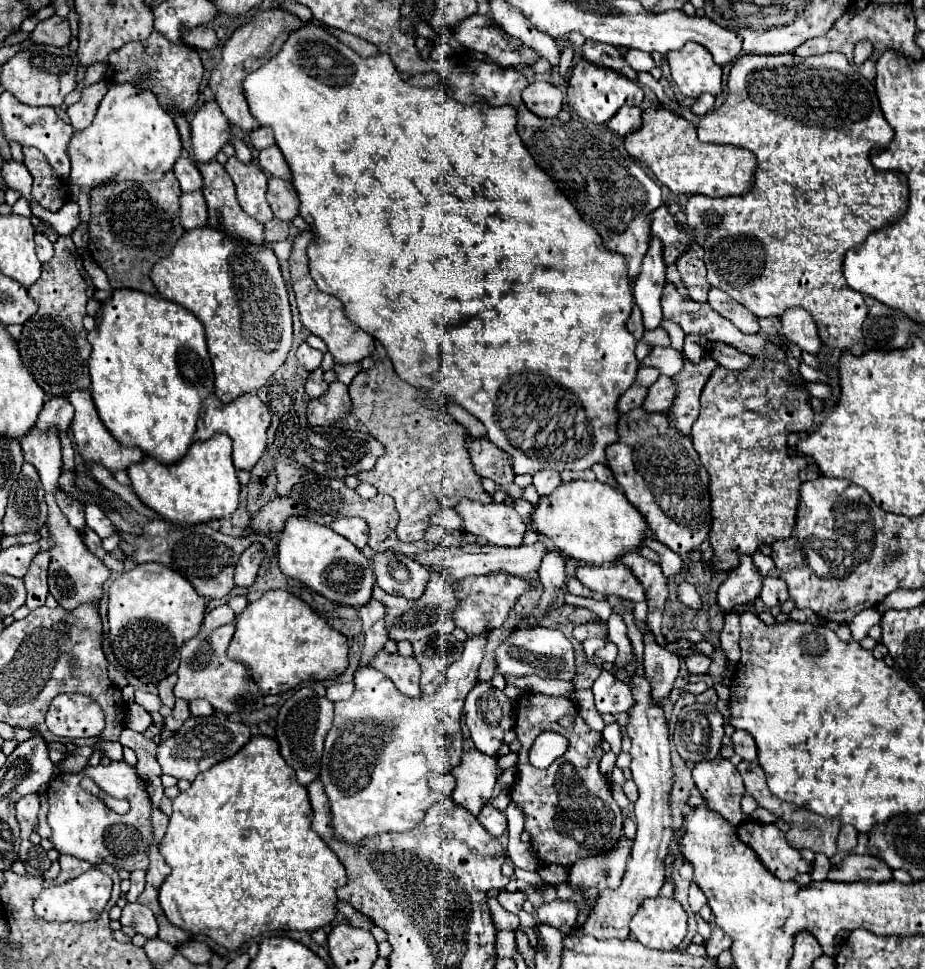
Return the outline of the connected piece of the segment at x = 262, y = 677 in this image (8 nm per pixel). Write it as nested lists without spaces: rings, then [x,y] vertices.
[[[270,590],[238,616],[228,656],[250,670],[262,694],[284,694],[308,680],[340,676],[348,668],[348,640],[304,600],[286,590]]]

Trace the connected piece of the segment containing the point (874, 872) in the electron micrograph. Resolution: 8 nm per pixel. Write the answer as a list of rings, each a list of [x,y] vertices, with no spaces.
[[[846,856],[844,862],[834,866],[828,872],[828,880],[832,882],[888,882],[892,880],[892,870],[876,856]]]

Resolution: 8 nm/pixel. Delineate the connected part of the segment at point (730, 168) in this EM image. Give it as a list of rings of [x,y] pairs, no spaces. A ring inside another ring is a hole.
[[[646,108],[642,112],[640,130],[626,134],[624,146],[632,158],[646,164],[654,176],[674,194],[706,194],[706,196],[740,196],[752,190],[756,156],[738,146],[704,144],[696,136],[696,126],[666,108]]]

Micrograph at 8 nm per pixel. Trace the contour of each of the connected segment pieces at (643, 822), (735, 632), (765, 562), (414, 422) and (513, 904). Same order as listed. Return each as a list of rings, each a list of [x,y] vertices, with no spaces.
[[[632,676],[634,688],[632,696],[636,700],[636,706],[630,710],[630,722],[628,722],[628,736],[632,738],[632,780],[636,782],[640,790],[640,798],[634,804],[634,816],[638,824],[638,832],[634,838],[632,858],[626,866],[622,884],[616,890],[604,890],[604,894],[598,894],[594,912],[584,922],[582,930],[584,934],[590,934],[594,938],[628,938],[630,930],[628,924],[632,916],[636,914],[638,906],[644,898],[652,898],[660,894],[660,888],[666,880],[666,868],[664,858],[668,854],[668,844],[674,838],[672,832],[672,814],[670,814],[670,794],[672,794],[672,764],[670,764],[670,742],[668,742],[668,726],[664,718],[664,710],[658,704],[650,702],[650,684],[642,676]]]
[[[728,612],[724,618],[724,628],[720,632],[720,642],[724,652],[728,654],[728,664],[736,664],[740,658],[740,614],[738,612]]]
[[[756,552],[756,554],[752,556],[752,560],[754,560],[754,564],[760,568],[760,572],[762,572],[764,576],[776,576],[776,566],[774,566],[772,558],[764,556],[762,552]]]
[[[388,358],[376,362],[370,370],[362,370],[350,382],[348,394],[352,402],[348,416],[334,420],[330,426],[346,426],[348,430],[368,432],[384,444],[386,452],[378,458],[374,468],[362,472],[356,478],[394,498],[396,510],[400,514],[400,522],[396,526],[400,540],[420,540],[420,536],[430,526],[432,510],[454,506],[460,498],[482,504],[492,502],[492,498],[482,488],[482,478],[474,472],[468,450],[464,446],[468,440],[468,430],[450,414],[420,404],[416,400],[420,392],[398,378]]]
[[[500,890],[500,894],[496,896],[500,906],[506,908],[508,912],[520,912],[522,910],[522,904],[528,900],[528,894],[526,892],[506,892],[506,890]]]

